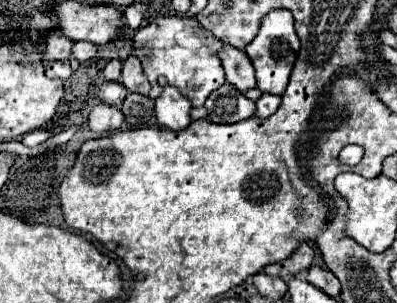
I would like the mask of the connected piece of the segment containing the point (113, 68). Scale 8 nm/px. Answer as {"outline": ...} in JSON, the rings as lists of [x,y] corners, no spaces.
{"outline":[[[118,59],[108,61],[108,65],[104,67],[104,77],[108,81],[118,81],[120,79],[120,73],[122,73],[122,63]]]}

